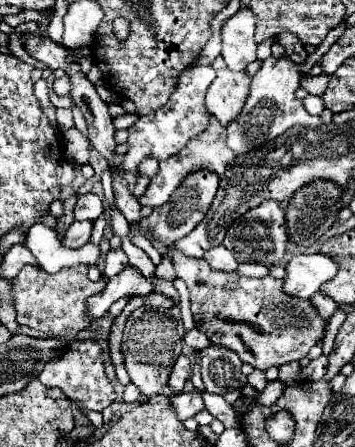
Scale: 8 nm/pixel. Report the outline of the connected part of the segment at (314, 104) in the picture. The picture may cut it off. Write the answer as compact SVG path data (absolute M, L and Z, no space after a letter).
M307 95L307 97L303 99L303 103L305 103L305 109L307 109L311 115L319 115L319 113L325 109L323 99L321 99L321 97L315 97L315 95Z

